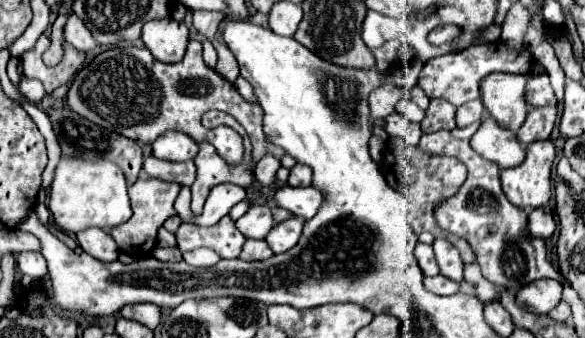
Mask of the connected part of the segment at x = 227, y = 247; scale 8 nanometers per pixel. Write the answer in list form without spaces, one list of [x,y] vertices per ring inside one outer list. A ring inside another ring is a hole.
[[[226,215],[212,227],[202,227],[194,223],[182,223],[176,231],[178,249],[182,253],[194,251],[198,247],[214,249],[222,259],[234,259],[240,255],[246,237],[236,229],[234,221]]]

